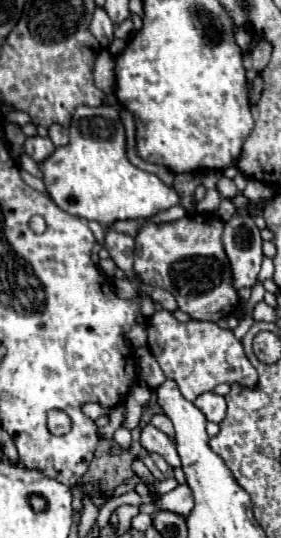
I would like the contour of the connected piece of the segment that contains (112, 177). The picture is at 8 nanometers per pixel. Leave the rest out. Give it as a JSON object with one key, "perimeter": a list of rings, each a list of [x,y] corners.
{"perimeter":[[[79,106],[75,110],[75,118],[71,120],[69,128],[69,144],[55,148],[55,152],[39,164],[43,172],[43,182],[47,188],[49,198],[65,212],[79,216],[83,220],[95,220],[101,226],[109,226],[115,220],[129,220],[129,218],[149,218],[159,210],[167,210],[179,204],[179,194],[165,186],[155,174],[147,174],[135,168],[125,156],[125,130],[119,120],[119,106]]]}

